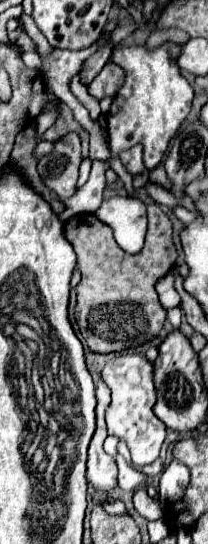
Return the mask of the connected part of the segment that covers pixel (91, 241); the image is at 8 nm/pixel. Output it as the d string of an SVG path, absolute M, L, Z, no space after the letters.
M151 204L145 246L137 254L127 254L115 242L113 230L93 214L79 214L65 222L65 236L75 248L81 282L77 286L77 324L89 348L97 354L123 352L153 340L165 324L165 308L159 302L155 284L171 270L177 260L169 216L159 204Z

